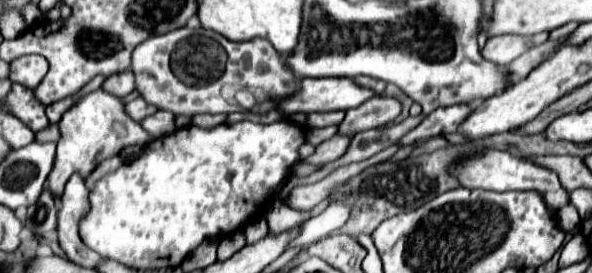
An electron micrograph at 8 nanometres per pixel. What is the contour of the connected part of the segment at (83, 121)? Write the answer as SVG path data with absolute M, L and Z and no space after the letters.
M103 90L87 94L73 108L69 108L59 120L59 130L61 140L57 142L57 156L53 170L47 178L47 188L55 198L61 198L61 192L73 174L87 178L97 168L97 164L111 156L117 156L125 146L145 146L155 140L147 130L143 130L139 124L129 120L129 116L125 116L125 104L117 96L111 96Z

